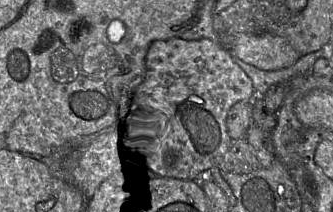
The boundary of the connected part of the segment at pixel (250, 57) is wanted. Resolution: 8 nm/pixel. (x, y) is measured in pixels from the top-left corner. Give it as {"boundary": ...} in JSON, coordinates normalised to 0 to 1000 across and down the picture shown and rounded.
{"boundary":[[[712,160],[706,212],[685,241],[703,274],[793,335],[871,316],[904,269],[859,184],[820,160]]]}

